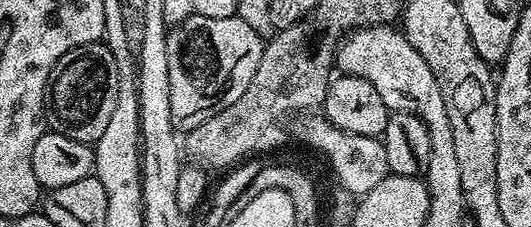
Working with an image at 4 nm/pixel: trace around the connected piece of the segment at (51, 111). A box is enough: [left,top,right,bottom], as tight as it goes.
[46,41,118,145]

